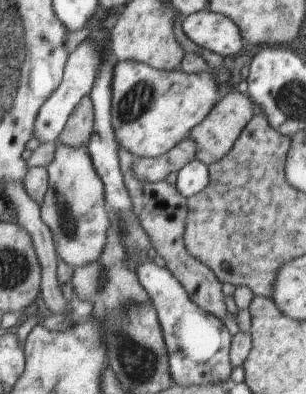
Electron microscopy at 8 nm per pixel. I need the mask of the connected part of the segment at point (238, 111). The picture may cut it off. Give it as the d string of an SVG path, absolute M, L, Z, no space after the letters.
M226 79L226 83L230 88L224 93L222 100L217 102L217 105L212 109L209 116L205 118L198 126L194 127L189 134L189 139L197 145L196 160L206 165L214 164L217 160L221 160L233 149L233 146L240 139L242 133L246 129L249 122L253 119L253 99L248 94L242 94L235 89L232 89L232 81Z

